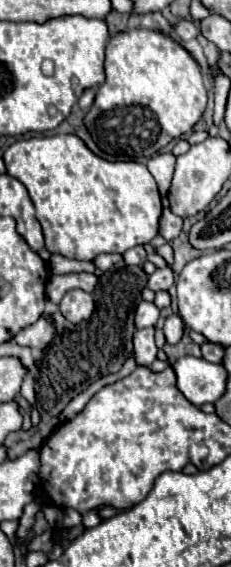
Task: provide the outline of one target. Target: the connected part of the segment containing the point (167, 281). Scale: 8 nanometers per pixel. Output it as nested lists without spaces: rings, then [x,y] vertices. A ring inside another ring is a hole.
[[[171,268],[155,270],[155,272],[149,276],[147,286],[149,286],[153,292],[159,292],[159,290],[169,290],[169,288],[173,286],[173,272],[171,272]]]

